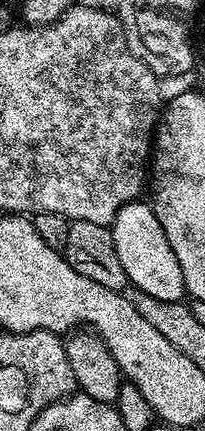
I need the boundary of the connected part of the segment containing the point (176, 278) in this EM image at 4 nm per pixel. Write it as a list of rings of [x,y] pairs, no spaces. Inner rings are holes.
[[[144,201],[126,204],[118,209],[110,230],[114,249],[118,249],[118,261],[122,261],[122,269],[126,269],[126,277],[135,290],[150,293],[158,301],[178,303],[185,298],[182,265],[178,265],[178,257],[170,249],[170,241],[166,241],[166,233],[152,206]]]

